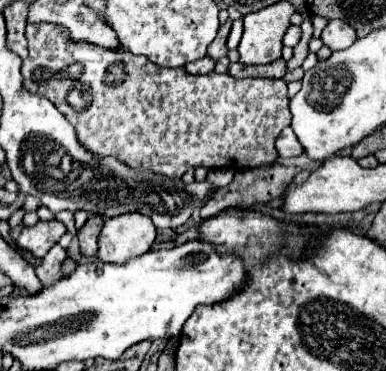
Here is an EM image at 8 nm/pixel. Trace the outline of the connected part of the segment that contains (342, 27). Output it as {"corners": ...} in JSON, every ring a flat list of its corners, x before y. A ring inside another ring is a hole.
{"corners":[[328,20,326,28,322,30,322,42,332,52,344,50,356,42,356,32,344,20]]}

